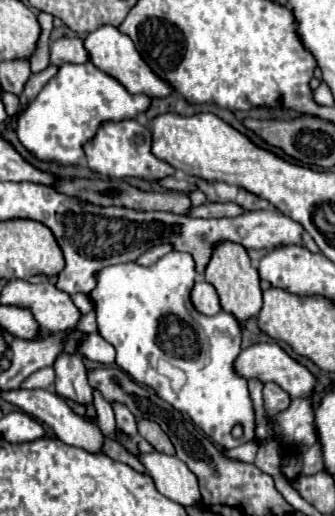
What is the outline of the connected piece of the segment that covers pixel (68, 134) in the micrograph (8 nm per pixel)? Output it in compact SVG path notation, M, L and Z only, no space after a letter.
M92 63L62 65L58 75L46 83L38 97L18 117L16 133L20 143L38 159L72 165L84 155L82 145L94 137L102 121L122 121L136 117L138 113L146 111L148 105L150 97L130 95L124 85Z

